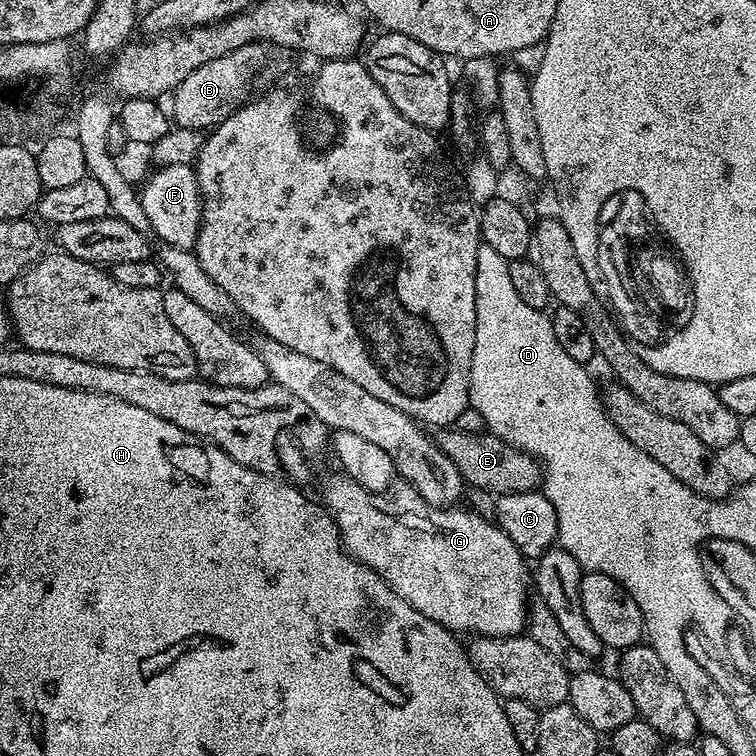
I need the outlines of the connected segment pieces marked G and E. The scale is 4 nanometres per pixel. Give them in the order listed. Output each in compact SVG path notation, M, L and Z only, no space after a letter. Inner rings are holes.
M337 474L332 476L324 484L323 507L332 513L332 520L338 526L340 531L340 542L344 546L344 551L359 560L361 564L368 567L369 573L382 577L392 589L395 590L401 598L414 610L426 614L434 622L438 622L443 628L449 628L452 632L463 634L463 632L472 632L476 636L519 636L525 631L528 622L528 605L530 603L530 580L524 577L524 564L526 557L510 542L508 535L501 530L500 525L488 520L484 516L479 516L476 512L467 512L461 506L449 506L447 508L436 508L433 504L428 504L416 493L415 488L404 486L401 492L371 492L362 487L358 482L354 482L349 476Z
M444 426L435 433L436 445L458 466L465 485L481 488L496 496L505 496L515 492L535 492L542 484L542 469L538 461L530 454L510 446L502 438L485 430L478 434L466 434L455 426Z

